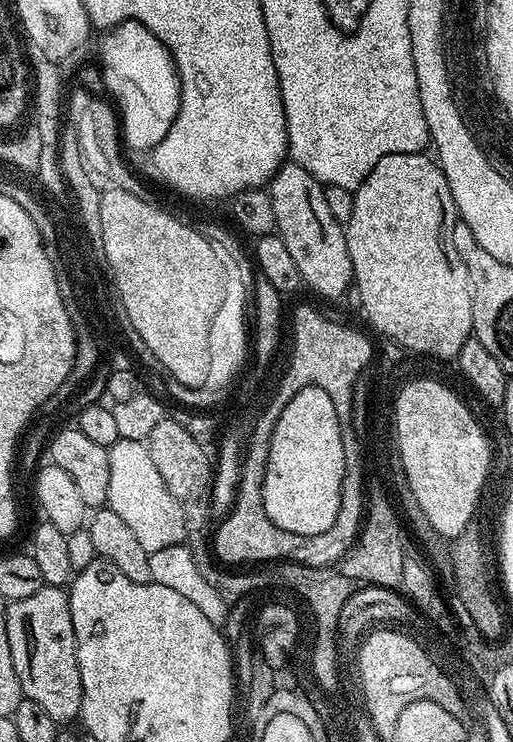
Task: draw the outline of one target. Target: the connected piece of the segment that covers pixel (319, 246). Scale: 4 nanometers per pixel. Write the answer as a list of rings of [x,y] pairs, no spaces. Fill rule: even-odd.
[[[285,162],[273,174],[266,191],[274,202],[276,232],[286,242],[286,251],[294,257],[301,281],[318,295],[336,300],[350,292],[354,281],[350,250],[346,250],[345,225],[330,212],[325,189],[302,166]]]

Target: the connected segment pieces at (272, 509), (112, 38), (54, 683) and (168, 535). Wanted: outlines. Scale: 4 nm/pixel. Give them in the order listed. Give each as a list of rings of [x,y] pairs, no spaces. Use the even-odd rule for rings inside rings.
[[[315,386],[300,388],[298,394],[294,394],[294,398],[286,402],[272,428],[272,437],[268,439],[268,457],[262,486],[264,510],[268,518],[288,536],[303,538],[322,534],[322,530],[327,530],[334,523],[334,518],[338,518],[345,466],[346,458],[343,452],[338,410],[334,410],[334,402],[330,402],[330,394]]]
[[[124,20],[103,36],[98,64],[103,89],[117,109],[123,145],[149,153],[169,133],[180,109],[181,86],[176,63],[162,41],[137,20]]]
[[[45,586],[30,594],[30,598],[11,601],[6,610],[6,638],[10,638],[10,658],[14,658],[14,674],[18,674],[18,682],[22,682],[24,698],[43,706],[57,725],[67,725],[64,724],[67,720],[75,721],[82,706],[82,674],[78,670],[74,618],[70,618],[67,591]]]
[[[119,439],[108,449],[108,457],[110,494],[107,507],[125,520],[126,527],[137,536],[138,543],[148,553],[185,543],[188,532],[183,521],[183,512],[173,503],[170,490],[166,490],[166,482],[162,482],[162,474],[158,474],[150,458],[147,443],[143,440]]]

